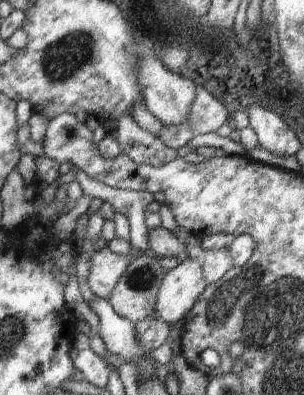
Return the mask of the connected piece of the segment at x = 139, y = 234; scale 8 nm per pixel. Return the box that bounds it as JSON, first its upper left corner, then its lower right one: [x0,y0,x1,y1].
[71,166,158,251]

